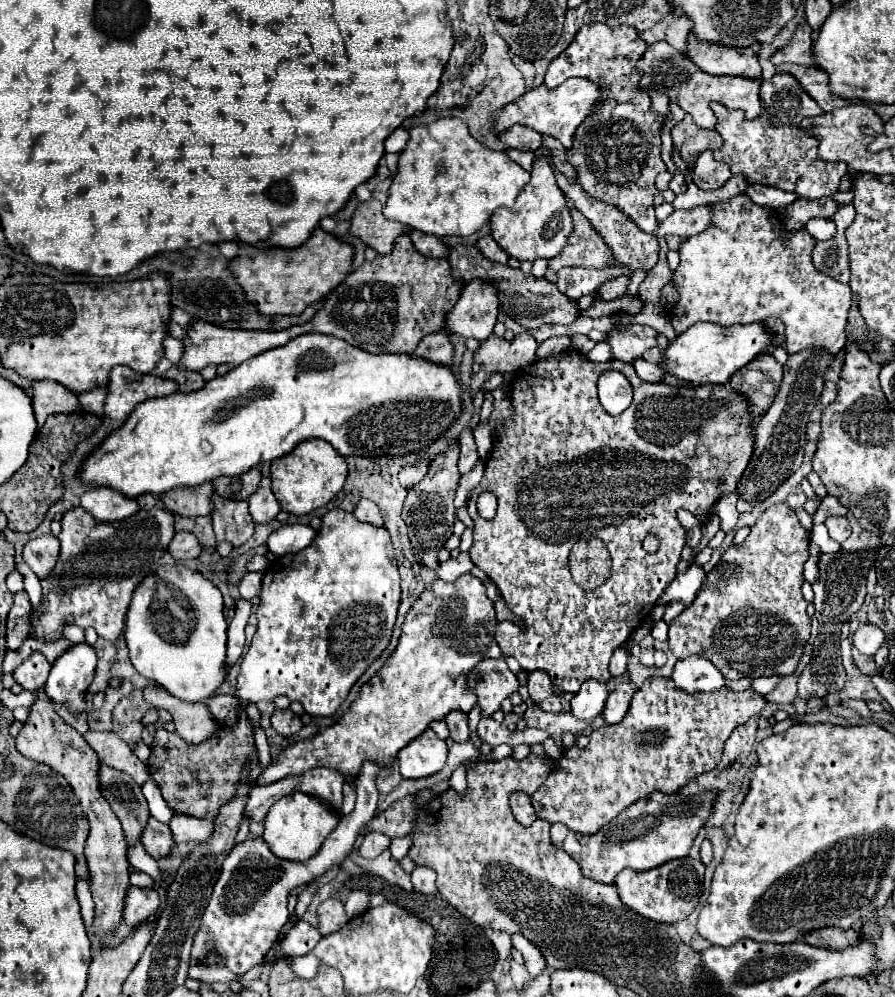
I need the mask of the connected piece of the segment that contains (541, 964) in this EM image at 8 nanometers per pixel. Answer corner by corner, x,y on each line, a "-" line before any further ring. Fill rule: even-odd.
515,934
515,936
513,936
513,948
517,948
517,950
523,954
525,966
527,966
531,978
543,974
543,970
547,968
547,964
545,964
545,960
543,960
543,954
535,948
535,944
531,944
523,934

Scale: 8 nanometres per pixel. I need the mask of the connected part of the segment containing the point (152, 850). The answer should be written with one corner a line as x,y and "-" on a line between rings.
149,820
149,826
145,828
141,842
145,846
145,852
155,860
167,858
175,846
175,840
173,840
169,826
159,824
157,820

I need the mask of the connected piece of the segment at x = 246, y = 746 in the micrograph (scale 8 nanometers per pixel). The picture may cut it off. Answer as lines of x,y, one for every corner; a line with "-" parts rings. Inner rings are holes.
241,708
235,728
219,728
219,732
211,740
205,740
201,744
187,744
177,734
167,732
165,728
157,730
147,766
165,802
175,812
213,820
219,808
235,796
235,786
241,778
241,766
247,760
251,762
251,780
255,782
259,776
257,750
251,734
251,724
247,722
247,714

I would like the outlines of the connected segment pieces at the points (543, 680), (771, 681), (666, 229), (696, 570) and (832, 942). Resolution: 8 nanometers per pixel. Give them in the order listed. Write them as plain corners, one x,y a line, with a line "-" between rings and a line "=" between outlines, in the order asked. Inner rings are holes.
535,670
535,672
529,674
527,688
529,688
529,696
531,696
531,700
533,700
535,704
543,702
545,698
557,696
557,694
553,692
555,684
551,684
551,678
549,678
545,672
539,672
539,670
=
765,676
765,678
755,678
751,688
753,688
755,692
759,692
759,694
767,694
767,692
771,692
773,688
777,688
779,682
783,682
783,678
785,678
785,676
=
695,206
691,210
675,210
671,216
667,216
659,228
655,230
657,238
663,238
667,234
677,234
677,236
693,236
703,232
711,224
711,206
=
693,564
685,573
678,573
677,580
671,582
671,586
665,590
665,594
657,601
657,604
667,604
673,600
681,600
685,606
689,606
697,592
701,590
705,580
705,570
697,564
=
821,928
807,936
807,944
827,950
843,950
851,948
861,940
859,930
841,930
841,928

